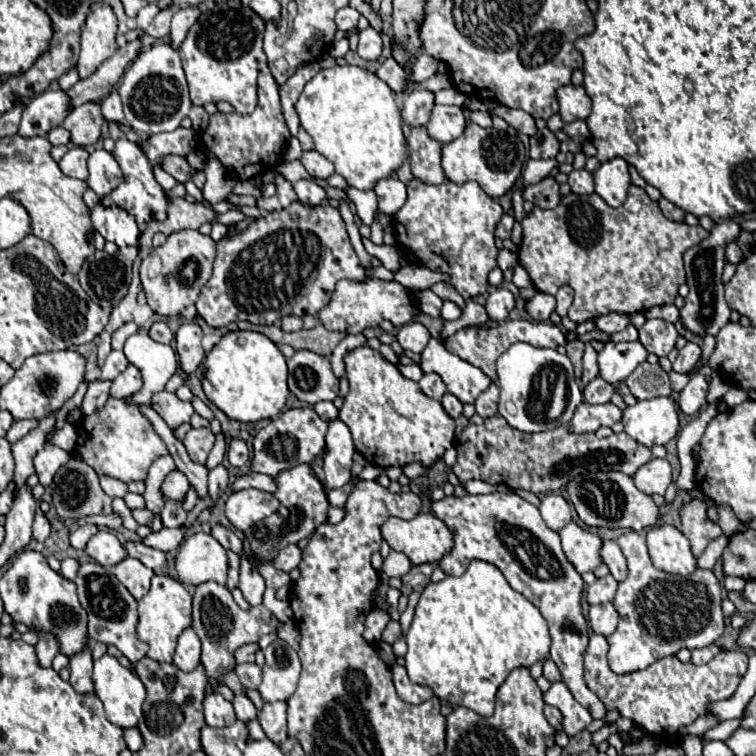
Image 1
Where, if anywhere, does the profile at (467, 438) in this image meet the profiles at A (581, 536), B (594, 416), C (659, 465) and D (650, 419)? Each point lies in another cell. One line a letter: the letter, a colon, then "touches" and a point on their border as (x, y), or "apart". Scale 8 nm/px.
A: apart
B: touches (577, 433)
C: touches (641, 466)
D: touches (636, 440)

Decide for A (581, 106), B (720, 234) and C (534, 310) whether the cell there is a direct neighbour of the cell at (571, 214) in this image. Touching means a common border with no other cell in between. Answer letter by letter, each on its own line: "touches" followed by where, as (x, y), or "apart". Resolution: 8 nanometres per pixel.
A: apart
B: touches (685, 252)
C: touches (545, 292)

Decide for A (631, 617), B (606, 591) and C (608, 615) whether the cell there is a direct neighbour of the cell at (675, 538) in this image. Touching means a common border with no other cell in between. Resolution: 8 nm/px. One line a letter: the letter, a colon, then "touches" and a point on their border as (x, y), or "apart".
A: touches (659, 568)
B: apart
C: apart

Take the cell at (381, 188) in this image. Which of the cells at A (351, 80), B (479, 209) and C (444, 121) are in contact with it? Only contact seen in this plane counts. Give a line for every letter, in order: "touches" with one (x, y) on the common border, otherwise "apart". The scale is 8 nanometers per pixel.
A: touches (380, 179)
B: touches (404, 201)
C: apart

